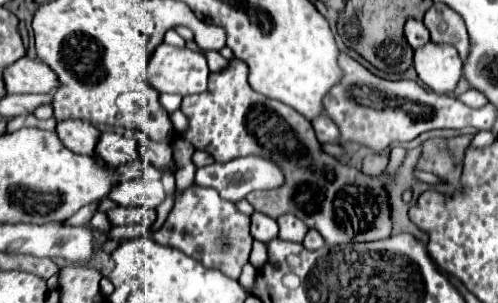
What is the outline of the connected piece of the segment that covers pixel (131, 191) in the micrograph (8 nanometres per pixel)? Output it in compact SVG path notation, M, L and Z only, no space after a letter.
M141 161L132 164L141 164L142 174L144 176L132 181L118 183L110 191L110 199L116 205L122 207L146 207L146 209L156 209L160 203L164 203L166 193L164 187L160 185L160 173L156 171L153 165L143 165Z

